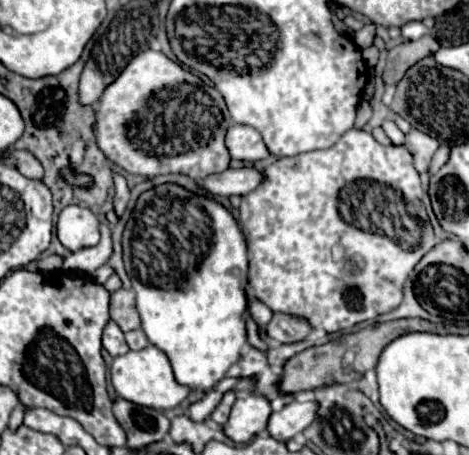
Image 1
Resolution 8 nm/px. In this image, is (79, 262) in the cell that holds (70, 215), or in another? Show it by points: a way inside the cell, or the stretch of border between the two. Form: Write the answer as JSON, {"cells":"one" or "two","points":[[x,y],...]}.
{"cells":"two","points":[[70,253],[78,252],[79,250],[82,250],[83,248],[88,248],[89,246],[96,246],[100,240],[100,225],[102,222]]}

